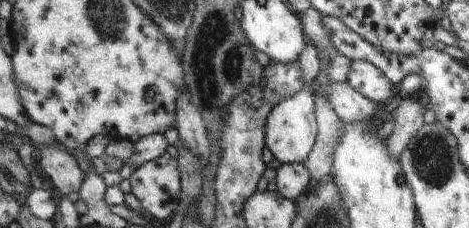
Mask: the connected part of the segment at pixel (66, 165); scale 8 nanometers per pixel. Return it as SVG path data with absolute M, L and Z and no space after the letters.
M56 144L43 145L40 154L41 167L43 167L45 175L49 176L61 195L77 193L81 189L85 172L73 155L58 149Z

